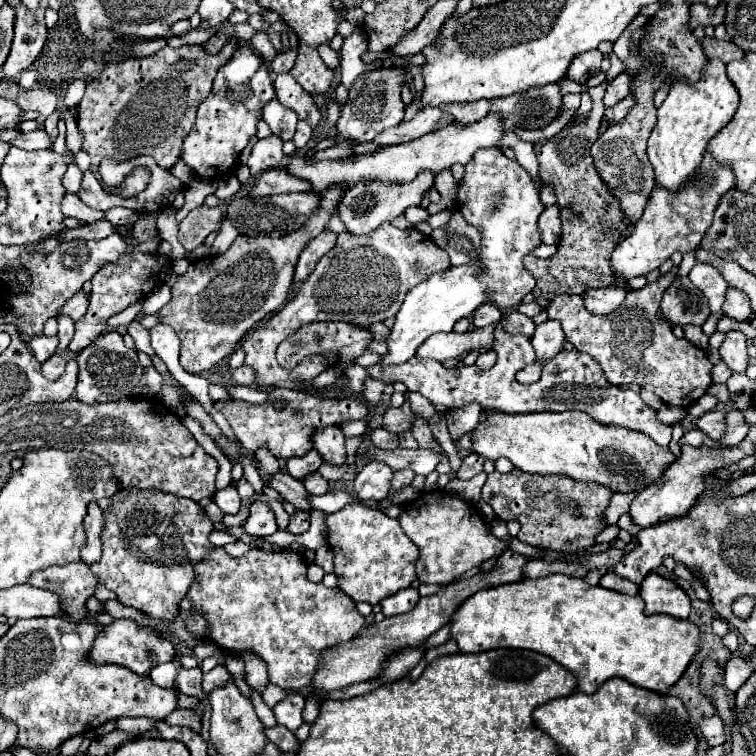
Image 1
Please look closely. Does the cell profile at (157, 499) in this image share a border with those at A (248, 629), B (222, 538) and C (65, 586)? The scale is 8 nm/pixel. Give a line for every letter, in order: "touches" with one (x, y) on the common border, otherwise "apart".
A: touches (189, 587)
B: touches (209, 540)
C: touches (94, 573)

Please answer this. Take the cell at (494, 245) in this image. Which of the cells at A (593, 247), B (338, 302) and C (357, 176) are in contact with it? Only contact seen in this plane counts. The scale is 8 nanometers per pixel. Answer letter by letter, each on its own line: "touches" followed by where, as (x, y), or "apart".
A: touches (528, 271)
B: touches (419, 283)
C: touches (477, 150)

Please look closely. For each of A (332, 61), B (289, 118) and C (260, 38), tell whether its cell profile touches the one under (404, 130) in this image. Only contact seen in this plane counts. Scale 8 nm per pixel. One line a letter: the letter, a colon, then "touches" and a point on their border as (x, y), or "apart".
A: apart
B: apart
C: apart

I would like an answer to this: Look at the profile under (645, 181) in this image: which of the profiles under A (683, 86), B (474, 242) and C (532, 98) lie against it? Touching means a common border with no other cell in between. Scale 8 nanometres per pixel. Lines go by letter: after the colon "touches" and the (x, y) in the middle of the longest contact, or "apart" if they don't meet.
A: touches (646, 148)
B: apart
C: apart

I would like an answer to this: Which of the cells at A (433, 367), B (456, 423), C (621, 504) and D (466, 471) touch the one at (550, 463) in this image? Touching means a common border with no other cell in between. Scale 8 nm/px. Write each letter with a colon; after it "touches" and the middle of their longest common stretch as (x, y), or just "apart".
A: touches (584, 413)
B: touches (476, 424)
C: touches (626, 492)
D: touches (478, 454)

